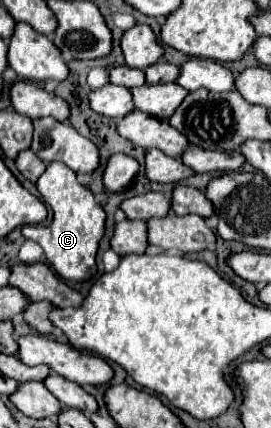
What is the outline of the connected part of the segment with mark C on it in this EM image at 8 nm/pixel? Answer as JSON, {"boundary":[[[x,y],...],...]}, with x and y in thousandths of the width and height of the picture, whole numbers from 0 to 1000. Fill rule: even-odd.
{"boundary":[[[221,376],[170,386],[170,400],[133,423],[155,465],[192,484],[192,516],[177,526],[89,526],[81,549],[148,568],[170,605],[199,633],[244,657],[310,657],[354,638],[354,586],[362,563],[384,549],[391,498],[354,474],[339,446],[280,423],[280,404]]]}

